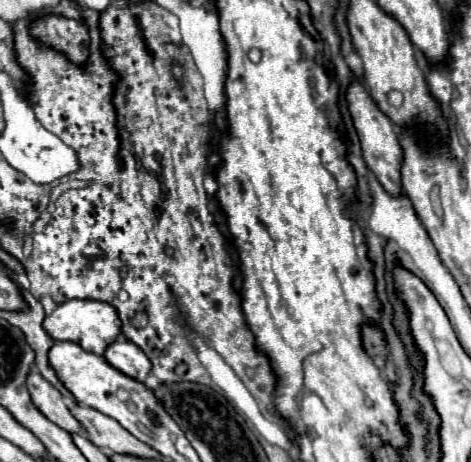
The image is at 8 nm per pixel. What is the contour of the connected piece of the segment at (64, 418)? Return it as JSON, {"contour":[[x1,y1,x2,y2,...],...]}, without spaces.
{"contour":[[30,372,26,386,32,396,32,402,48,420,52,420,54,424,58,424,60,428,72,434,80,434,84,430,82,424,78,424,78,420,72,416,72,412,64,404,62,394,48,380,44,380,36,372]]}

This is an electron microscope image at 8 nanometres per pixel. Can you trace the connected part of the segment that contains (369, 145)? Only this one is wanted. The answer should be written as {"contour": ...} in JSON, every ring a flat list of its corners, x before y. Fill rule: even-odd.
{"contour":[[354,80,348,88,348,106,350,106,350,114,356,126,356,132,360,136,360,144,362,144,362,154,364,160,370,168,370,172,376,176,376,180,382,184,382,188,390,194,390,196,400,196,402,192,402,182,400,182,400,170,402,170,402,146,398,144,398,134,392,126,392,122,388,120,386,114,380,112,380,108,376,106,376,102,366,94,364,86]]}

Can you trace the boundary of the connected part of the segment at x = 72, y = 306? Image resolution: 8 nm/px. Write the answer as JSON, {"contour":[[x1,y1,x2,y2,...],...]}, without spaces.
{"contour":[[68,300,68,302,62,302,50,316,46,316,44,328,54,340,76,342,92,354,104,354,108,344,112,344,122,332,120,330,122,324,118,320,118,310,112,304,100,302,100,300]]}

